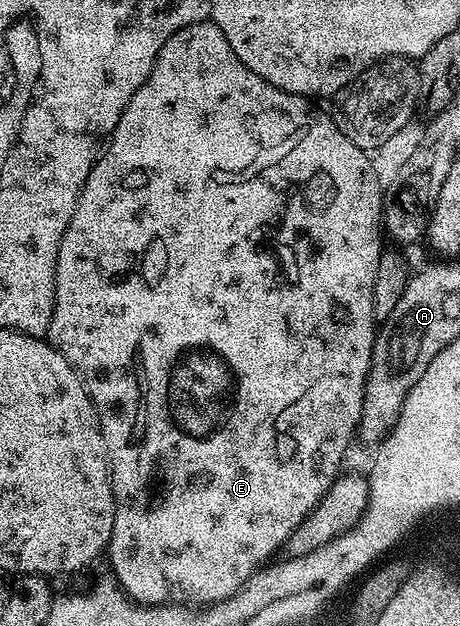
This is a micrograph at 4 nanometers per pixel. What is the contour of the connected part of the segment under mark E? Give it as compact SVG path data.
M207 19L207 20L200 20L200 21L199 21L199 22L195 22L195 23L194 23L194 24L192 24L192 26L190 26L190 27L189 27L189 28L184 28L184 29L183 29L183 30L175 30L175 34L171 34L171 38L167 38L167 42L166 42L166 43L165 43L165 45L164 45L164 46L163 46L163 50L159 50L159 54L158 54L158 55L157 55L157 61L156 61L156 62L155 62L155 66L154 66L154 67L153 67L153 69L152 69L152 70L151 70L151 74L150 74L150 75L149 75L149 77L148 77L148 78L147 78L147 82L143 82L143 86L139 86L139 90L135 90L135 94L134 94L134 95L133 95L133 98L132 98L132 100L131 100L131 102L130 102L130 103L129 103L129 105L128 105L128 106L127 106L127 107L125 107L125 109L124 109L124 110L123 110L123 114L122 114L122 115L121 115L121 117L120 117L120 118L119 118L119 122L118 122L118 123L117 123L117 125L116 125L116 126L115 126L115 130L114 130L114 131L113 131L113 132L112 132L112 133L111 133L111 135L110 135L110 136L109 136L109 137L108 137L108 140L107 140L107 143L106 143L106 144L105 144L105 145L104 145L104 148L103 148L103 151L102 151L102 152L101 152L101 153L100 153L100 155L98 155L98 157L97 157L97 161L95 161L95 162L94 162L94 164L93 164L93 169L92 169L92 170L91 170L91 174L87 174L87 182L86 182L86 183L85 183L85 185L84 185L84 186L83 186L83 190L82 190L82 191L81 191L81 193L80 193L80 194L79 194L79 202L78 202L78 203L77 203L77 213L75 213L75 214L74 214L74 216L73 216L73 217L72 217L72 218L71 218L71 222L70 222L70 223L69 223L69 225L68 225L68 226L67 226L67 230L66 230L66 231L65 231L65 233L64 233L64 234L63 234L63 238L62 238L62 239L61 239L61 245L60 245L60 246L59 246L59 254L58 254L58 255L57 255L57 285L56 285L56 286L55 286L55 298L56 298L56 299L57 299L57 302L56 302L56 304L54 304L54 305L53 305L53 323L52 323L52 325L51 325L51 331L50 331L50 332L49 332L49 333L48 333L48 336L47 336L47 339L48 339L48 341L49 341L49 343L50 343L50 344L52 344L52 345L53 345L53 347L55 347L55 348L58 348L58 350L59 350L59 351L60 351L60 352L61 352L61 353L62 353L62 354L63 354L63 355L65 355L65 357L66 357L66 358L67 358L67 362L71 362L71 363L72 363L72 364L73 364L73 367L74 367L74 368L76 368L76 370L77 370L77 374L78 374L78 376L80 376L80 377L81 377L81 379L82 379L82 381L83 381L83 383L84 383L84 386L85 386L85 390L86 390L86 392L88 392L88 394L89 394L89 397L91 397L91 399L92 399L92 400L93 400L93 404L94 404L94 405L95 405L95 407L96 407L96 408L97 408L97 417L98 417L98 418L99 418L99 419L100 419L100 420L101 420L101 433L102 433L102 434L103 434L103 442L104 442L104 443L105 443L105 451L106 451L106 452L108 452L108 453L109 453L109 481L110 481L110 482L111 482L111 486L112 486L112 487L113 487L113 496L114 496L114 497L115 497L115 506L116 506L116 507L117 507L117 509L116 509L116 510L115 510L115 522L114 522L114 523L113 523L113 529L112 529L112 530L111 530L111 538L110 538L110 539L109 539L109 546L108 546L108 549L107 549L107 557L108 557L108 556L109 556L109 564L110 564L110 566L111 566L111 567L113 567L113 572L114 572L114 573L113 573L113 572L112 572L112 575L113 575L113 576L114 576L114 577L115 577L115 579L116 579L116 581L117 581L117 583L118 583L118 584L120 584L120 585L121 585L121 587L122 587L122 589L123 589L123 591L124 591L124 593L125 593L125 595L126 595L126 597L128 597L128 599L129 599L129 600L131 600L131 601L133 601L133 602L136 602L136 603L137 603L137 604L138 604L138 605L141 605L141 606L161 606L161 605L164 605L164 604L165 604L165 603L166 603L166 602L169 602L169 601L173 601L173 602L180 602L180 603L181 603L181 604L182 604L182 605L185 605L185 606L210 606L210 605L212 605L212 604L218 604L218 603L219 603L219 602L220 602L220 600L226 600L226 599L227 599L227 597L229 597L229 596L234 596L234 595L235 595L235 594L236 594L236 593L237 593L237 591L238 591L238 590L239 590L239 589L241 589L241 588L242 588L242 586L244 586L244 585L245 585L245 584L246 584L246 583L247 583L247 582L248 582L248 581L249 581L249 580L250 580L250 578L252 578L252 577L253 577L253 573L254 573L254 572L256 572L256 571L257 571L257 569L258 569L258 568L260 568L260 567L262 567L262 565L264 565L264 564L265 564L265 563L266 563L266 561L268 561L268 560L269 560L269 559L270 559L270 558L273 558L273 557L269 557L269 558L268 558L268 556L273 556L273 555L275 555L275 554L276 554L276 552L277 552L277 551L278 551L278 553L280 553L280 552L281 552L281 551L282 551L282 549L284 549L284 546L285 546L285 543L286 543L286 542L287 542L287 540L288 540L288 536L289 536L289 535L291 535L291 534L292 534L292 532L293 532L293 531L295 531L295 529L296 529L296 528L297 528L297 527L299 527L299 526L300 526L300 524L302 524L302 523L303 523L303 522L304 522L304 520L305 520L305 519L306 519L306 518L308 518L308 516L309 516L309 514L310 514L310 512L311 512L311 511L312 511L312 510L313 510L313 509L314 509L314 508L316 508L316 506L317 506L317 504L318 504L318 503L319 503L319 502L320 502L320 500L321 500L321 499L322 499L322 498L324 498L324 494L325 494L325 492L326 492L326 491L328 491L328 489L329 489L329 488L330 488L330 486L332 486L332 484L333 484L333 481L334 481L334 480L335 480L335 479L336 479L336 478L337 478L337 477L338 477L338 475L339 475L339 473L340 473L340 472L341 472L341 471L342 471L342 468L343 468L343 466L341 466L341 463L343 463L343 462L344 462L344 460L345 460L345 451L347 451L347 450L348 450L348 448L349 448L349 443L351 443L351 442L352 442L352 440L353 440L353 435L355 435L355 434L356 434L356 432L357 432L357 428L358 428L358 429L359 429L359 425L360 425L360 424L361 424L361 411L362 411L362 410L363 410L363 402L364 402L364 401L365 401L365 383L366 383L366 382L367 382L367 378L368 378L368 377L369 377L369 367L370 367L370 366L371 366L371 362L372 362L372 361L373 361L373 341L374 341L374 339L375 339L375 321L374 321L374 318L373 318L373 291L374 291L374 290L375 290L375 270L376 270L376 269L377 269L377 264L376 264L376 260L378 260L378 259L379 259L379 257L381 257L381 253L382 253L382 251L383 251L383 245L381 245L381 240L382 240L382 241L383 241L383 232L382 232L382 229L381 229L381 227L382 227L382 223L381 223L381 206L382 206L382 203L383 203L383 180L380 180L380 178L379 178L379 177L377 177L377 172L376 172L376 170L375 170L375 169L373 169L373 164L372 164L372 162L371 162L371 161L369 161L369 156L370 156L370 153L369 153L369 152L368 152L368 151L366 151L366 149L364 149L364 148L360 148L360 147L359 147L359 146L355 146L355 142L351 142L351 138L347 138L347 134L343 134L343 130L339 130L339 126L335 126L335 122L334 122L334 121L333 121L333 118L332 118L332 115L330 115L330 113L329 113L329 112L328 112L328 111L326 111L326 109L325 109L325 112L324 112L324 110L323 110L323 109L321 109L321 108L314 108L314 106L313 106L313 105L312 105L312 104L314 104L314 103L313 103L313 102L312 102L312 101L311 101L311 100L310 100L310 99L307 99L307 98L306 98L306 97L304 97L304 96L296 96L296 95L295 95L295 94L291 94L291 93L290 93L290 92L284 92L284 91L283 91L283 90L279 90L279 89L278 89L278 88L276 88L276 87L275 87L275 86L271 86L271 82L267 82L267 81L266 81L266 80L264 80L264 79L263 79L263 78L259 78L259 77L258 77L258 75L257 75L257 74L255 74L255 73L254 73L254 72L252 72L252 70L251 70L251 69L250 69L250 68L248 68L248 66L247 66L247 65L245 65L245 62L244 62L244 60L239 60L239 59L237 59L237 52L236 52L236 51L235 51L235 50L231 50L231 42L230 42L230 41L229 41L229 37L227 37L227 36L225 36L225 35L224 35L224 34L223 34L223 30L219 30L219 26L218 26L218 25L217 25L217 24L215 24L215 23L213 23L213 21L212 21L212 19Z

